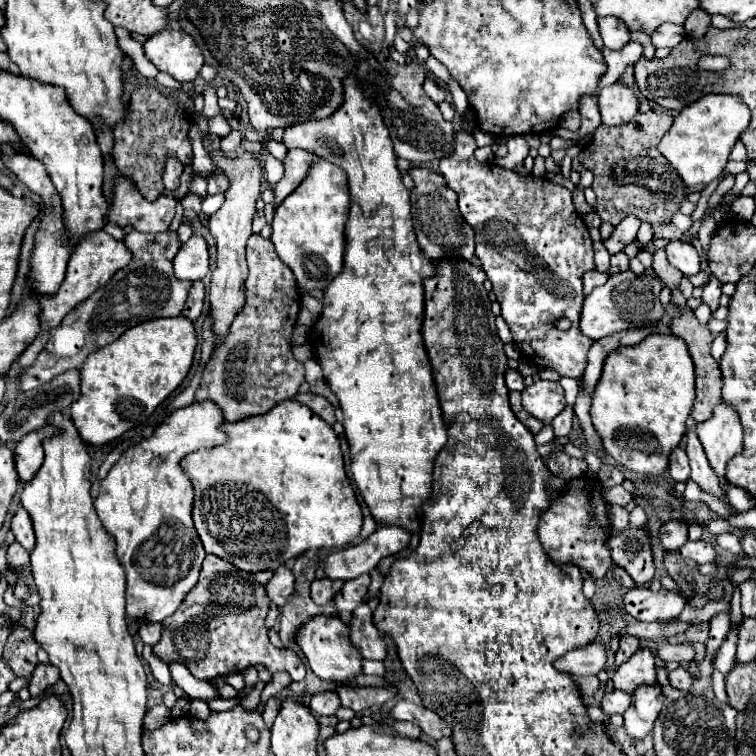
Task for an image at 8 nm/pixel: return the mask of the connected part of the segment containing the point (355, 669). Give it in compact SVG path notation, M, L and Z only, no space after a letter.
M314 616L308 622L304 622L296 630L296 642L302 648L312 672L318 678L334 680L338 684L358 676L362 672L362 656L356 648L352 648L350 642L350 628L344 624L338 616Z

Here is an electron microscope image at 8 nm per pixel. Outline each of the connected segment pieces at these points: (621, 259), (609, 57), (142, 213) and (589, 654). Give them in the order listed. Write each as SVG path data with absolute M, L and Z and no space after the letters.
M620 252L620 254L614 254L612 256L612 266L610 266L610 274L616 274L616 272L624 272L624 270L628 270L628 256L624 254L624 252Z
M630 40L630 42L628 42L624 48L620 48L620 50L602 48L602 54L604 54L604 60L606 60L606 64L608 64L608 72L606 72L606 76L600 80L600 86L598 86L598 88L604 88L604 86L616 82L616 80L622 76L624 68L630 66L630 64L634 64L634 62L642 56L642 46L640 46L638 42L632 42L632 40Z
M122 176L114 188L114 204L110 208L110 222L120 226L132 226L138 232L166 232L172 218L176 214L174 198L160 198L156 202L144 200L140 192L136 192L130 180Z
M592 642L592 644L586 644L582 648L566 652L562 658L556 660L554 666L558 672L566 672L572 678L580 678L580 676L598 674L604 668L604 664L606 664L604 646Z

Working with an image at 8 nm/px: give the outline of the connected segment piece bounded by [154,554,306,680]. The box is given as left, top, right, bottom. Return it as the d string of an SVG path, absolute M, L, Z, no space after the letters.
M206 554L198 584L184 598L180 608L162 622L162 640L154 646L154 654L160 656L164 662L184 662L192 672L192 676L200 680L212 680L216 676L242 672L254 664L262 664L270 672L284 670L292 676L292 680L304 680L306 668L302 660L294 652L288 652L286 648L274 648L270 644L268 630L264 628L264 618L268 614L268 608L270 608L270 600L266 596L266 590L260 582L254 580L254 574L240 572L230 562Z

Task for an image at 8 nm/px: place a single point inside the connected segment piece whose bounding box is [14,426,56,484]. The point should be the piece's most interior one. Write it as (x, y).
(28, 455)

